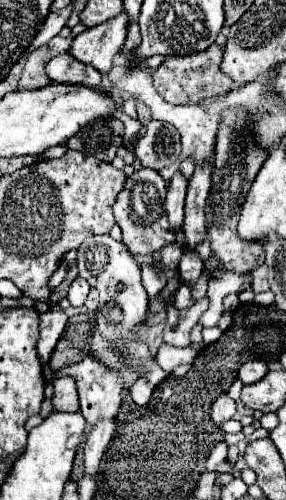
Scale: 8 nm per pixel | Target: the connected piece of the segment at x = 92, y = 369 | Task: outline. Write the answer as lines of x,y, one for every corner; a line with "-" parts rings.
86,357
76,365
52,371
54,377
74,377
78,385
78,395
80,395
80,411
86,417
88,425
94,427
98,419
114,419
118,415
118,407
122,403
122,377
118,373
110,373
104,365
100,365
96,359

